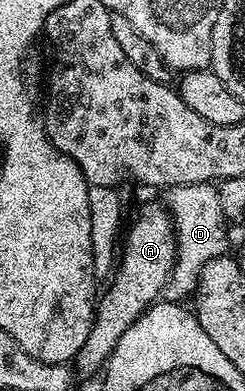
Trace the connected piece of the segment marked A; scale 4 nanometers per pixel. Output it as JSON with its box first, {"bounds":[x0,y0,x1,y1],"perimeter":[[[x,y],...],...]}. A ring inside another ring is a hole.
{"bounds":[74,202,176,375],"perimeter":[[[156,202],[146,203],[137,212],[132,227],[129,230],[127,227],[123,235],[122,249],[110,278],[112,283],[105,294],[103,291],[99,295],[90,336],[86,336],[86,344],[82,344],[74,359],[77,375],[99,375],[107,367],[108,358],[114,352],[118,340],[122,340],[122,332],[126,332],[126,328],[138,321],[144,311],[165,293],[172,269],[175,268],[176,230],[169,211],[161,203],[160,206]]]}

